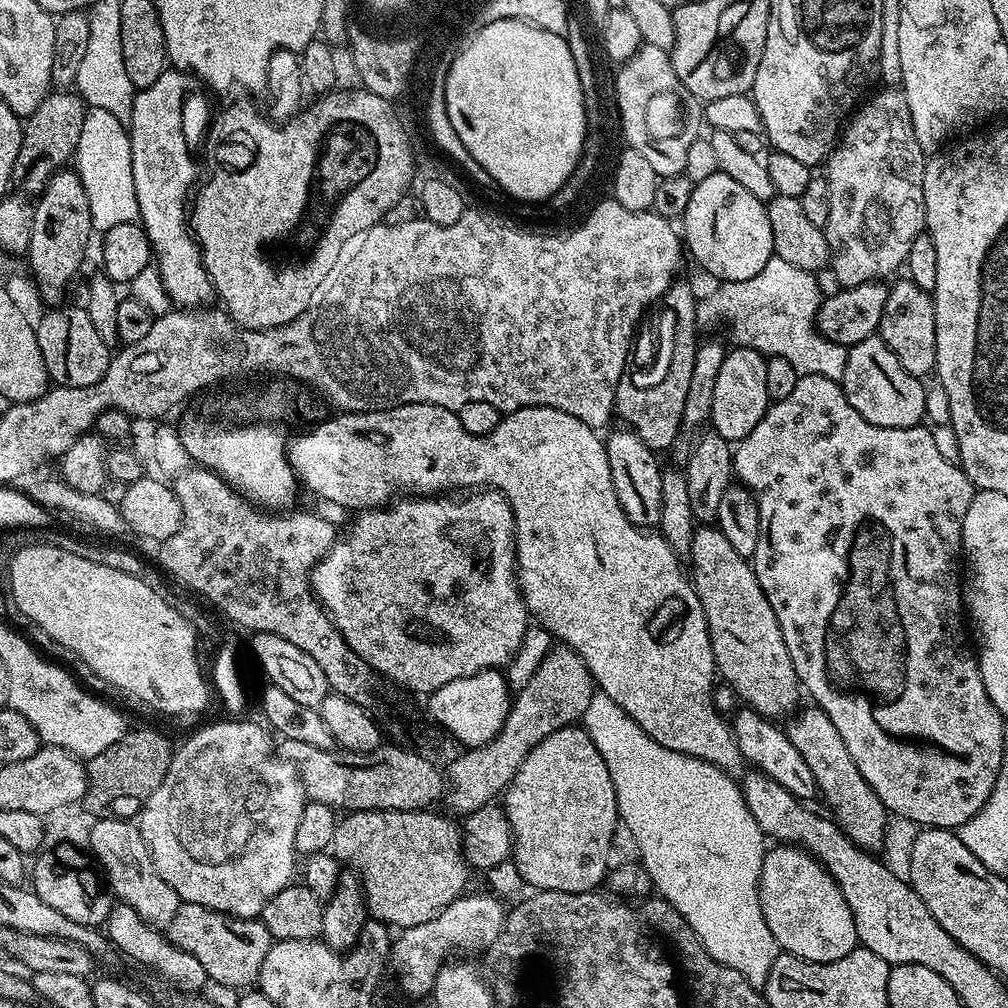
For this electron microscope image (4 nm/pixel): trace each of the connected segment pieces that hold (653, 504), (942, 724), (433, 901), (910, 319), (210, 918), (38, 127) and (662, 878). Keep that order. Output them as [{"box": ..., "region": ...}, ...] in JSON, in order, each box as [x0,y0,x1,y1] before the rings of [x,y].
[{"box":[604,426,662,529],"region":[[[620,426],[617,432],[606,436],[604,449],[610,462],[610,478],[614,482],[614,490],[618,494],[618,502],[622,506],[626,518],[630,518],[630,522],[639,528],[655,529],[662,518],[662,467],[660,468],[659,462],[656,461],[659,460],[657,453],[648,448],[642,442],[642,438],[638,438],[638,434],[634,434],[632,429],[627,426]]]},{"box":[732,376,1006,830],"region":[[[800,376],[796,381],[793,392],[789,396],[769,403],[763,418],[758,422],[758,426],[754,426],[754,430],[750,430],[750,434],[746,434],[746,438],[742,438],[735,445],[732,454],[732,471],[735,479],[743,484],[744,487],[749,488],[758,502],[758,522],[760,523],[760,529],[758,530],[758,546],[756,547],[752,568],[754,574],[757,576],[758,585],[762,588],[762,593],[766,596],[767,601],[770,602],[770,607],[774,612],[775,618],[778,620],[778,626],[781,627],[782,637],[785,639],[786,648],[790,654],[790,661],[793,662],[796,676],[800,680],[803,691],[807,695],[809,692],[816,699],[813,700],[815,707],[824,711],[830,718],[830,722],[834,722],[834,727],[838,729],[838,734],[842,734],[842,742],[846,742],[846,750],[850,750],[850,758],[854,758],[854,766],[858,766],[862,778],[866,778],[866,782],[872,787],[874,794],[878,794],[878,798],[884,803],[885,809],[893,817],[901,816],[904,820],[913,820],[914,823],[920,824],[916,826],[959,830],[967,820],[974,818],[974,814],[978,814],[978,810],[982,810],[986,798],[990,798],[990,794],[994,790],[996,780],[1002,771],[1000,763],[1004,760],[1004,724],[1006,724],[1005,717],[1001,716],[1000,711],[994,707],[986,694],[986,686],[982,682],[977,653],[974,651],[973,645],[972,648],[968,645],[968,632],[964,629],[964,620],[966,624],[966,609],[962,599],[962,522],[966,518],[966,510],[970,510],[970,502],[974,495],[974,485],[970,482],[970,478],[964,472],[964,469],[960,467],[959,463],[952,461],[951,464],[944,457],[944,452],[940,449],[939,442],[924,429],[924,426],[917,426],[915,428],[883,428],[882,426],[868,424],[866,418],[862,418],[862,414],[858,414],[858,410],[854,410],[854,406],[850,406],[843,387],[837,381],[830,378],[822,378],[821,376]]]},{"box":[330,810,470,930],"region":[[[436,810],[349,812],[332,832],[330,851],[341,865],[347,866],[360,877],[367,911],[375,919],[396,930],[418,926],[418,922],[428,922],[437,913],[446,910],[450,902],[465,895],[467,889],[464,887],[468,884],[470,869],[464,860],[461,829],[457,821],[455,824],[432,811]]]},{"box":[878,278,936,377],"region":[[[901,278],[888,289],[886,306],[878,329],[880,339],[890,346],[890,350],[902,362],[902,370],[912,376],[927,377],[936,366],[936,305],[933,293],[922,290],[915,282]]]},{"box":[166,902,274,989],"region":[[[183,902],[178,906],[178,914],[174,914],[174,918],[170,918],[166,925],[166,935],[170,942],[174,942],[174,946],[198,958],[198,963],[202,965],[202,970],[206,970],[213,985],[221,984],[224,988],[243,989],[251,985],[260,972],[262,958],[266,958],[270,946],[274,943],[259,918],[247,920],[241,916],[228,916],[206,906]]]},{"box":[12,91,86,194],"region":[[[75,91],[48,92],[38,108],[23,121],[22,146],[12,171],[13,185],[24,184],[23,191],[28,194],[43,192],[55,172],[59,172],[75,157],[85,111],[86,104]]]},{"box":[582,691,778,989],"region":[[[593,691],[590,704],[586,706],[582,727],[594,742],[594,746],[598,746],[598,750],[610,770],[610,778],[614,782],[614,790],[616,791],[620,820],[623,827],[624,824],[628,827],[629,834],[636,839],[636,844],[640,847],[641,857],[639,856],[639,859],[642,861],[644,869],[648,872],[648,877],[652,879],[652,888],[655,891],[660,891],[657,893],[683,914],[684,920],[692,927],[694,934],[710,954],[710,958],[714,958],[720,964],[725,964],[734,970],[738,970],[738,974],[742,974],[742,978],[746,978],[746,982],[750,982],[750,986],[763,989],[766,978],[770,974],[770,966],[774,966],[778,955],[776,939],[774,934],[770,934],[770,926],[766,926],[766,918],[762,914],[762,906],[760,905],[760,871],[762,870],[762,862],[766,851],[766,837],[758,826],[754,814],[750,814],[750,810],[744,801],[741,785],[737,781],[735,784],[728,777],[731,775],[725,769],[719,768],[717,764],[711,764],[705,760],[699,760],[694,756],[687,756],[674,750],[666,750],[666,746],[654,742],[654,738],[647,736],[642,730],[642,726],[638,726],[638,722],[634,722],[634,718],[630,718],[630,714],[626,714],[626,710],[622,710],[622,706],[618,706],[618,702],[614,702],[614,698],[610,698],[605,692]]]}]

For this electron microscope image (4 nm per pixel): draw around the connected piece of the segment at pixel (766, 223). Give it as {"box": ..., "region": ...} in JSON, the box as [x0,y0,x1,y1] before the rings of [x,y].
{"box":[682,172,774,281],"region":[[[724,172],[710,174],[694,185],[690,206],[682,217],[682,240],[686,252],[717,281],[754,278],[774,254],[774,238],[770,234],[770,218],[765,201],[754,198],[739,182]]]}

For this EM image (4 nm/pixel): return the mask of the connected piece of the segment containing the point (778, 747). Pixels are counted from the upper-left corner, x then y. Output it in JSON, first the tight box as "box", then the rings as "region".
{"box":[730,706,817,802],"region":[[[747,706],[741,707],[731,717],[730,723],[732,733],[736,736],[736,749],[747,763],[748,760],[752,763],[749,765],[755,771],[774,778],[774,782],[778,782],[778,786],[785,788],[789,794],[801,802],[812,802],[808,800],[817,799],[814,774],[810,774],[810,766],[806,766],[802,754],[798,754],[798,750],[794,750],[794,742],[790,742],[787,731],[781,725],[780,728],[776,725],[779,723],[773,722],[769,717],[761,716],[755,708]]]}

